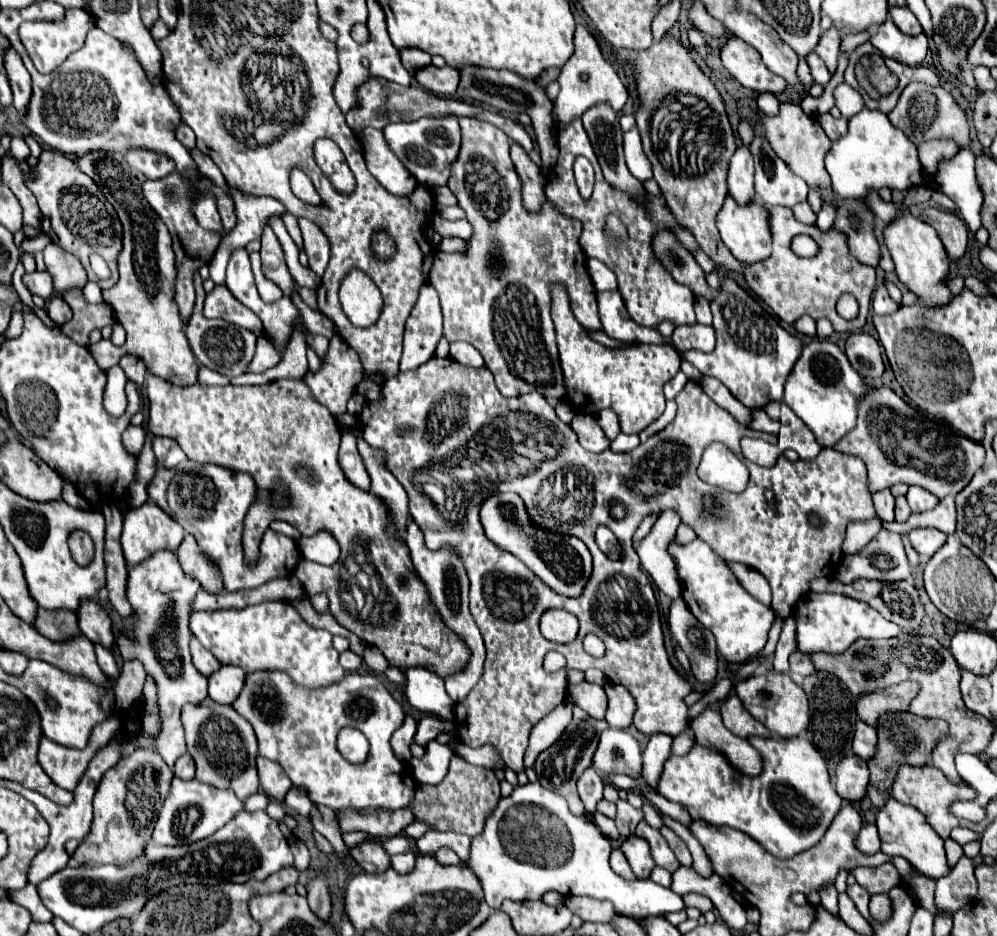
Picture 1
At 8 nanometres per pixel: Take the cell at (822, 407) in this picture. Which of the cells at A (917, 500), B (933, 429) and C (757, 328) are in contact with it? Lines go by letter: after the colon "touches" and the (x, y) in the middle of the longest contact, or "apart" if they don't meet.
A: apart
B: touches (856, 417)
C: touches (790, 373)

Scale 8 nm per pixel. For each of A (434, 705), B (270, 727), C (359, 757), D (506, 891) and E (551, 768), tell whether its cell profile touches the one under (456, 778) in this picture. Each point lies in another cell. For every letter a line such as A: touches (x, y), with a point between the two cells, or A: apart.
A: apart
B: touches (412, 795)
C: apart
D: touches (487, 818)
E: apart

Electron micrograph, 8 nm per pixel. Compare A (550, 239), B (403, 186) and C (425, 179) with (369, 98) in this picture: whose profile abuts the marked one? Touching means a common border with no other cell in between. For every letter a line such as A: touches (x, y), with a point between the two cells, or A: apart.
A: touches (488, 122)
B: touches (370, 126)
C: touches (422, 117)

